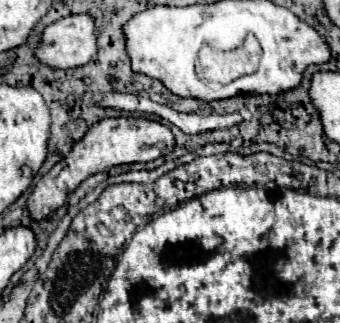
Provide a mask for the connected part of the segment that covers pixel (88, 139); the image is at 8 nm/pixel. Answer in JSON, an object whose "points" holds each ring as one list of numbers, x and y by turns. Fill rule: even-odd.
{"points":[[122,116,122,118,104,118,96,122,86,136,74,144,72,152,60,160,50,172,46,172,34,192,28,198,28,210,34,220,42,220,50,216,54,210,58,210,66,198,92,174,104,172,112,166,118,164,132,164,132,162,150,162,160,156,166,156,174,150,176,140,174,134,168,126,148,120,148,118,132,118,132,116]]}

